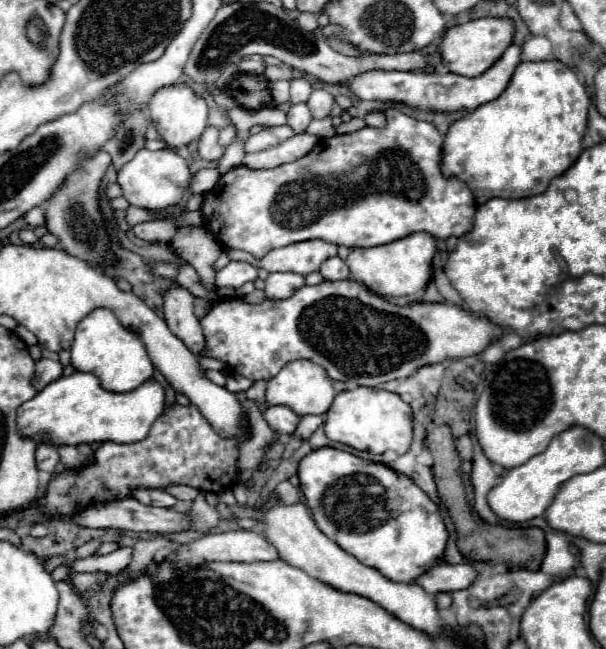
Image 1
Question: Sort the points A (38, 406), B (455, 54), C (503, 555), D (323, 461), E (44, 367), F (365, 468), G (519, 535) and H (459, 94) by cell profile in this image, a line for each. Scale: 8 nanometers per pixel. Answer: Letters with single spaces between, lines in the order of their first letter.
A
B
C G
D F
E
H

